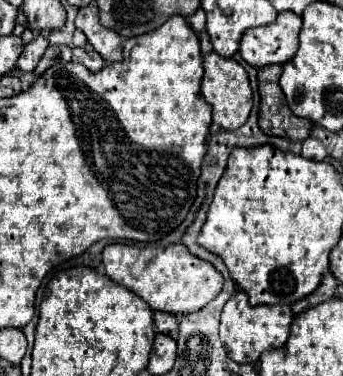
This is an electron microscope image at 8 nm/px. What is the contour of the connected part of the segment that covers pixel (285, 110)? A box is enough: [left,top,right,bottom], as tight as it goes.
[257,65,313,141]

